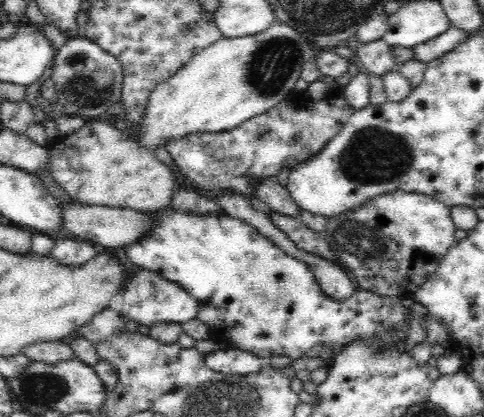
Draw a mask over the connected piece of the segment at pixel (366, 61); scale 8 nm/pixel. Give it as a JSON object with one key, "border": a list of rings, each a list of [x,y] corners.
{"border":[[[378,39],[366,44],[360,44],[357,48],[357,58],[360,68],[365,69],[369,74],[378,75],[379,77],[398,66],[394,63],[390,55],[389,44],[383,39]]]}

